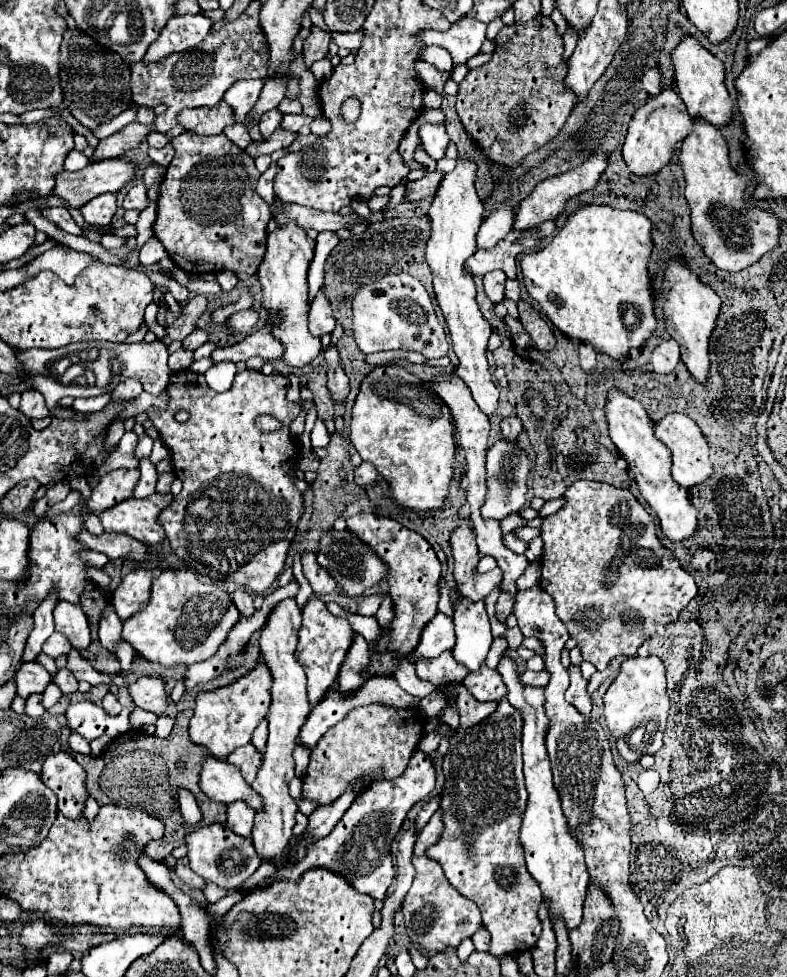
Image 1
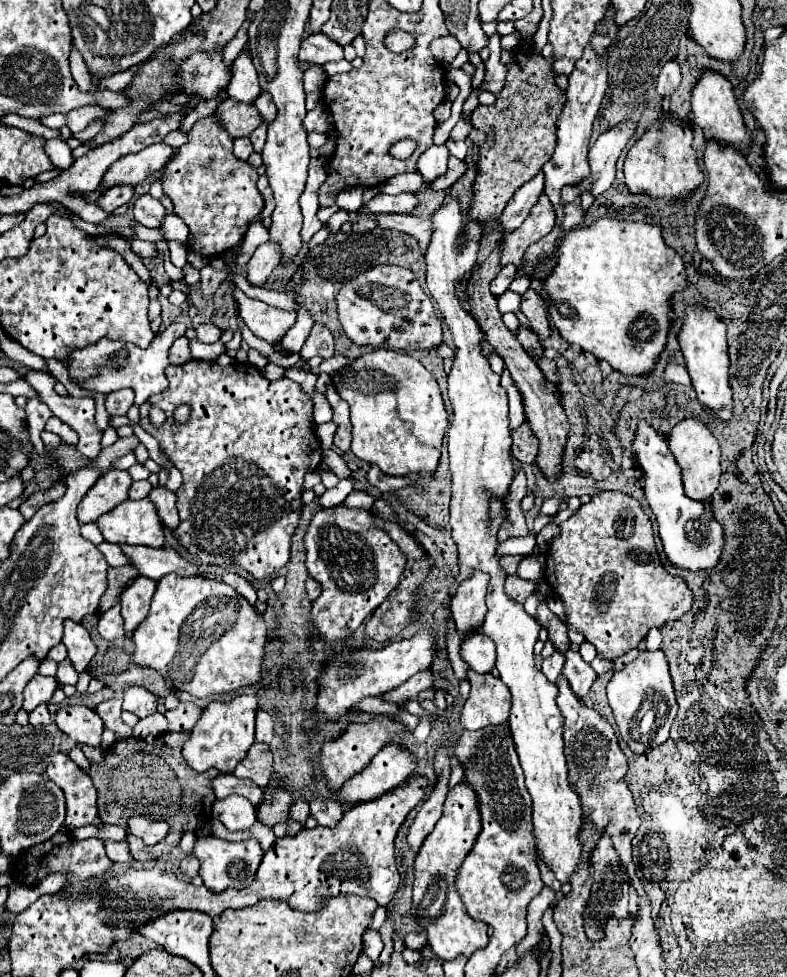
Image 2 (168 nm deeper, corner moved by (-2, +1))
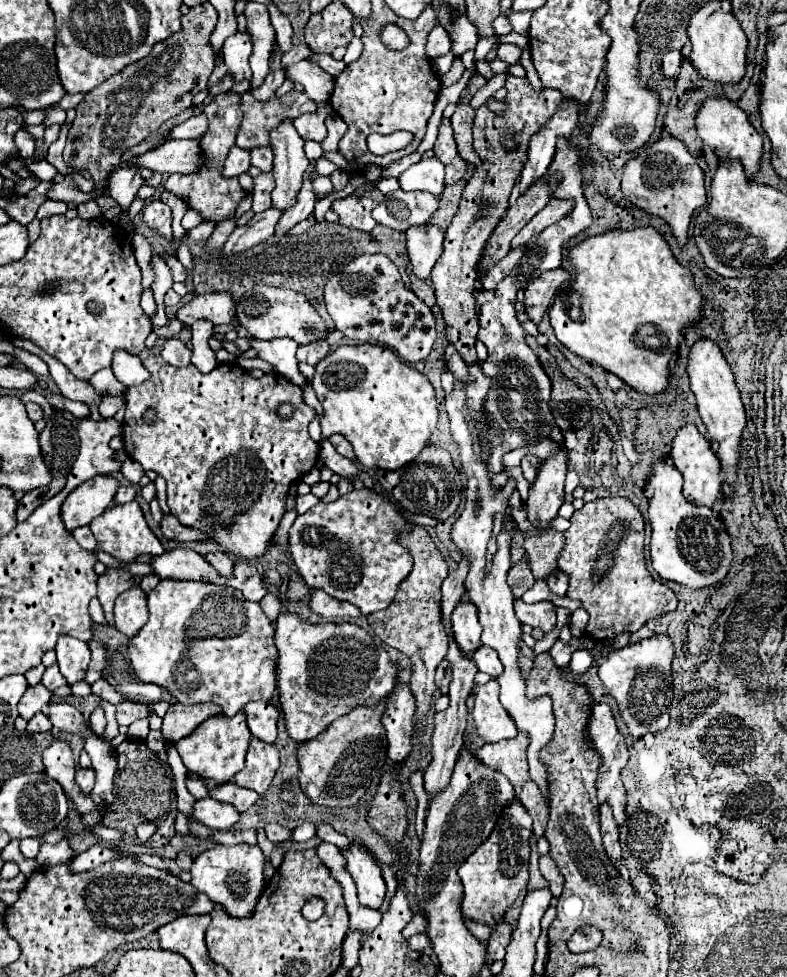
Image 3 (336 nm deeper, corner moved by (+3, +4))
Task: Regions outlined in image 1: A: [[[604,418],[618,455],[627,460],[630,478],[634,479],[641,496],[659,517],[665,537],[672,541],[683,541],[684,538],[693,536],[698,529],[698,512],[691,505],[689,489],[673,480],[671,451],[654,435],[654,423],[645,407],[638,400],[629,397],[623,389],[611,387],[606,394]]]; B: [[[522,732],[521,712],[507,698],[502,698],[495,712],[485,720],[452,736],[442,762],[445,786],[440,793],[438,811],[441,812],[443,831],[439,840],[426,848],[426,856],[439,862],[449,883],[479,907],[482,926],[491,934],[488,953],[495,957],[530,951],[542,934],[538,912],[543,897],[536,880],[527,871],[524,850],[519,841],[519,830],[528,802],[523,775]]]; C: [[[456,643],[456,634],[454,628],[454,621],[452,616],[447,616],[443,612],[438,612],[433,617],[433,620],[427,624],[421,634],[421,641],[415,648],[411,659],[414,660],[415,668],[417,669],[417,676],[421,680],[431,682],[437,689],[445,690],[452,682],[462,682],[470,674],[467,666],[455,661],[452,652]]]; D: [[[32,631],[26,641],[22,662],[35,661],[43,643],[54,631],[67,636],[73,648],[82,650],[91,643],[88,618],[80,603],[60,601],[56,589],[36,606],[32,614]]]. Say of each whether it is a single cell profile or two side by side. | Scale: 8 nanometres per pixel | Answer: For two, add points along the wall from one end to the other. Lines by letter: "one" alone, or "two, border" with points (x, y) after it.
A: one
B: one
C: two, border (451, 650), (445, 649), (432, 657), (421, 656), (414, 660)
D: two, border (59, 600), (52, 609), (54, 630)

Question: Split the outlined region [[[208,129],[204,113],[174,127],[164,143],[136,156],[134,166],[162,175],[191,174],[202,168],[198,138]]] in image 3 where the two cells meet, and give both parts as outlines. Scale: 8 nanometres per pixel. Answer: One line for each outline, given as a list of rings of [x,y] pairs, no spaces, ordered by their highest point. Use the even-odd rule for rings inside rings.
[[[204,113],[186,119],[182,124],[174,127],[169,133],[173,139],[198,139],[208,129],[208,122]]]
[[[169,137],[164,143],[148,150],[144,154],[136,156],[134,166],[138,168],[148,168],[152,172],[159,172],[162,175],[173,173],[191,174],[202,168],[202,157],[197,139],[173,139]]]

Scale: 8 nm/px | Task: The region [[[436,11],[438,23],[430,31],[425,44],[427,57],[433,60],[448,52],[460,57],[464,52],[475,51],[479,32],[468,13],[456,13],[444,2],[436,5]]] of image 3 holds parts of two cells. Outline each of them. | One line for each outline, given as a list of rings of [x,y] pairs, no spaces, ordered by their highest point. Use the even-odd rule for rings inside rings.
[[[444,2],[436,5],[437,21],[446,29],[451,40],[451,53],[460,57],[464,52],[476,50],[479,32],[476,24],[469,18],[468,13],[456,13]]]
[[[436,23],[436,26],[430,31],[425,44],[425,52],[431,60],[451,52],[450,35],[448,35],[448,32],[446,32],[446,29],[440,23]]]

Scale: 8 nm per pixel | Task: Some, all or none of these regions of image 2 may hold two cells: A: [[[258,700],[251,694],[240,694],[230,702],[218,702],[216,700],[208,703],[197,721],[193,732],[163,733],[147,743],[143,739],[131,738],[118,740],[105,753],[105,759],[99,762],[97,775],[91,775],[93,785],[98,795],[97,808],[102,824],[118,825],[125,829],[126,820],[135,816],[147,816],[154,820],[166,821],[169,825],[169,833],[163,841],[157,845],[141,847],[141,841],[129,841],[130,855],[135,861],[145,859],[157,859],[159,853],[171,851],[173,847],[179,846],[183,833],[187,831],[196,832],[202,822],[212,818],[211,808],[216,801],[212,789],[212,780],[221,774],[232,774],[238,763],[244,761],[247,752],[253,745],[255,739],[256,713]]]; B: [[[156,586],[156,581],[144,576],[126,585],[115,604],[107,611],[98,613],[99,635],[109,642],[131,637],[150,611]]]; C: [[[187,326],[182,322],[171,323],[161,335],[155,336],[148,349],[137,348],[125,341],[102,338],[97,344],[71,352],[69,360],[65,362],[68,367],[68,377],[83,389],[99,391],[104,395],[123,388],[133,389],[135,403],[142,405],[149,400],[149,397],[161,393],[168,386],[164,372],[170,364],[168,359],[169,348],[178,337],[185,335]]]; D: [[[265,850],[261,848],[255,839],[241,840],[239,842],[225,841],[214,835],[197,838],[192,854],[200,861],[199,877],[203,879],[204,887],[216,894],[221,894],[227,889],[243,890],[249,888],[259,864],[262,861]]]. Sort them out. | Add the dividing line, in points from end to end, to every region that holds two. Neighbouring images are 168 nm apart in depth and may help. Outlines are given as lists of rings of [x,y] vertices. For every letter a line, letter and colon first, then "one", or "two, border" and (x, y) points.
A: two, border (190, 732), (181, 747), (184, 760), (197, 772), (214, 768), (219, 772)
B: two, border (119, 597), (120, 614), (123, 620), (124, 631), (127, 635)
C: one
D: one

